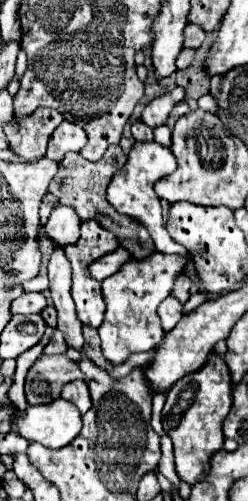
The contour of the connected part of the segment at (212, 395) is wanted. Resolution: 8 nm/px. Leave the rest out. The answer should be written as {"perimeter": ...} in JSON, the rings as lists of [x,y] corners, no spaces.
{"perimeter":[[[216,353],[208,357],[208,363],[200,371],[196,371],[196,375],[180,379],[180,383],[176,383],[176,387],[172,387],[172,391],[166,395],[166,403],[162,409],[162,427],[174,443],[176,473],[188,485],[194,485],[206,477],[210,457],[222,449],[224,445],[222,421],[226,419],[230,405],[232,405],[232,381],[228,379],[228,367],[224,359]]]}

